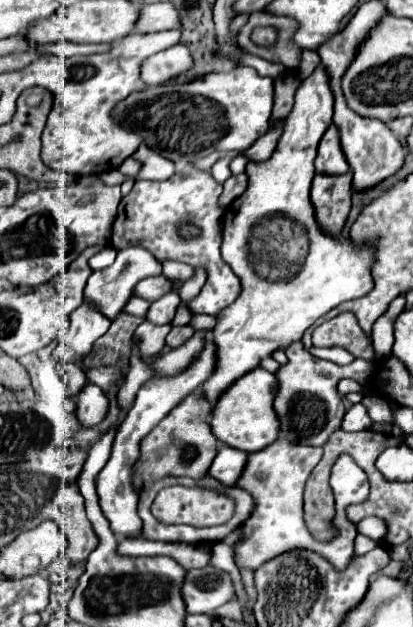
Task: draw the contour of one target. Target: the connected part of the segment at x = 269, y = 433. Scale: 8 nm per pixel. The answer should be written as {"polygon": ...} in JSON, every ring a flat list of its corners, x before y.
{"polygon":[[256,368,236,380,216,402,212,410,212,434,222,440,224,444,244,450,256,452,278,440,280,436,280,420,274,410,274,398,278,392,278,378,276,374]]}

